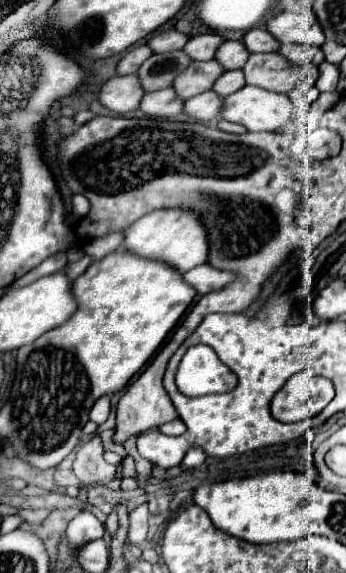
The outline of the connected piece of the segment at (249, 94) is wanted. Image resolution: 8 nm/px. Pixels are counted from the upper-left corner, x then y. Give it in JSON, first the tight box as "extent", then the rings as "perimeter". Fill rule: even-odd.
{"extent":[222,86,294,132],"perimeter":[[[244,86],[224,98],[222,118],[242,124],[250,132],[274,132],[294,118],[294,108],[286,94],[276,94],[258,86]]]}

